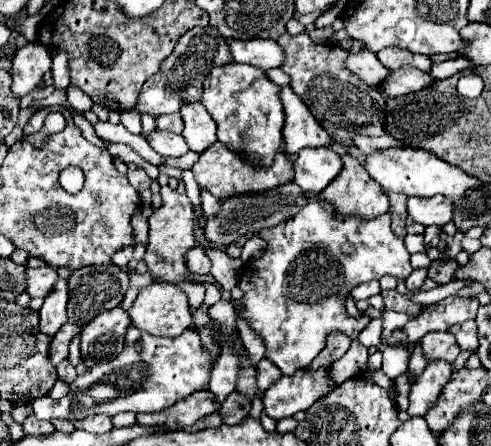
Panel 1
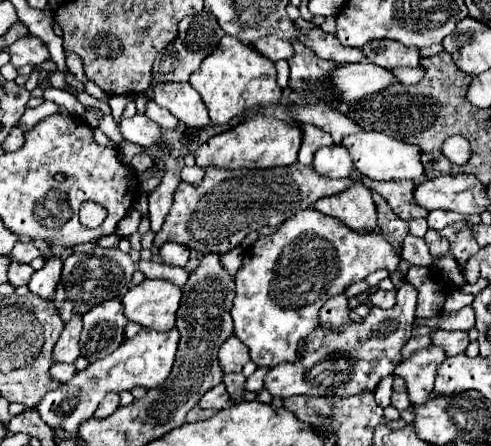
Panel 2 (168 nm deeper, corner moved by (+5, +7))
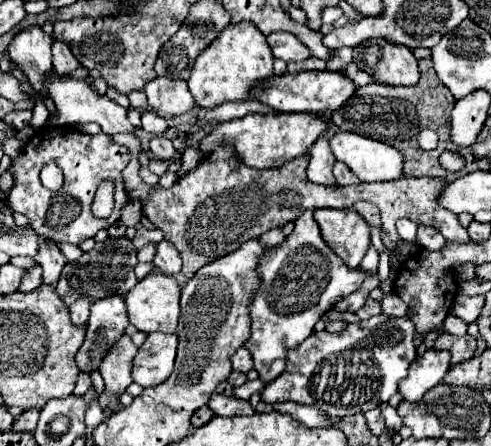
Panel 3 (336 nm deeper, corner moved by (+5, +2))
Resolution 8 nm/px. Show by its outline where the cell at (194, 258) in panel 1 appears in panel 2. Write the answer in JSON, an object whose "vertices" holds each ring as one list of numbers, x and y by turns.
{"vertices":[[164,243,160,249,160,255,162,255,164,263,168,263,168,265,184,267,190,261,190,249,180,243]]}

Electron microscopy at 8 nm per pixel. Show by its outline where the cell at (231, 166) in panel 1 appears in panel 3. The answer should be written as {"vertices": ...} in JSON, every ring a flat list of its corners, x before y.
{"vertices":[[246,114,240,120,218,124,202,142,202,154,210,154,218,144,232,146,236,156,252,168,274,168,282,166,296,156,310,150,310,146,326,132,326,122,318,114]]}

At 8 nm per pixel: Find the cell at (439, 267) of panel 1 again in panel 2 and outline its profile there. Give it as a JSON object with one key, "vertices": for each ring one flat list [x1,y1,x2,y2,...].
{"vertices":[[428,229,428,233,424,235,424,239,426,239,428,247,430,247,430,255,432,255,432,259,440,259,440,257,444,257,444,255,450,251,450,243,448,243,448,239,440,237,438,231,434,231,434,229]]}

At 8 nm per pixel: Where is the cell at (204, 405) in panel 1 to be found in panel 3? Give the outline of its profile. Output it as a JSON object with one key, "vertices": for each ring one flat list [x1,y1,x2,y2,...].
{"vertices":[[212,394,208,406,216,416,252,416,254,408,250,402,234,398,234,396,224,396,224,394]]}

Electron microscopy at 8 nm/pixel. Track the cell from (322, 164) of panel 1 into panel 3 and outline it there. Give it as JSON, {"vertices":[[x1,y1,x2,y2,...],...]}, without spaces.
{"vertices":[[336,162,336,164,334,164,334,176,336,176,338,186,352,186,352,184,358,184,358,182,360,182,360,180,348,170,348,166,344,166,342,162]]}

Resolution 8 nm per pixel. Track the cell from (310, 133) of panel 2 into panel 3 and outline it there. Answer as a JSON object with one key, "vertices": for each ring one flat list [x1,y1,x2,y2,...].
{"vertices":[[324,136,316,140,316,144,310,148,310,166,308,166,308,178,310,182,322,184,322,186,338,186,332,176,332,166,336,158,330,150,330,144]]}

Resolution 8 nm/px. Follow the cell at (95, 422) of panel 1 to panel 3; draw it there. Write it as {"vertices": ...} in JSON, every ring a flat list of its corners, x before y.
{"vertices":[[122,334,116,346,112,346,108,354,102,358,102,364,98,368,106,384,106,392,98,396,98,402,102,408,110,406,116,410,120,406,118,402,120,394,128,388,128,384,132,384,130,370,132,370,132,360,136,354,138,354,138,348,130,340,130,336]]}

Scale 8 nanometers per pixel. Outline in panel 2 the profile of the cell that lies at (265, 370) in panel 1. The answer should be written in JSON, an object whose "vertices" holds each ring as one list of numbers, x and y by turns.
{"vertices":[[256,369,248,379,246,379,246,389,248,391,260,391,264,385,262,385,262,379,264,379,264,375,268,373,268,369]]}

